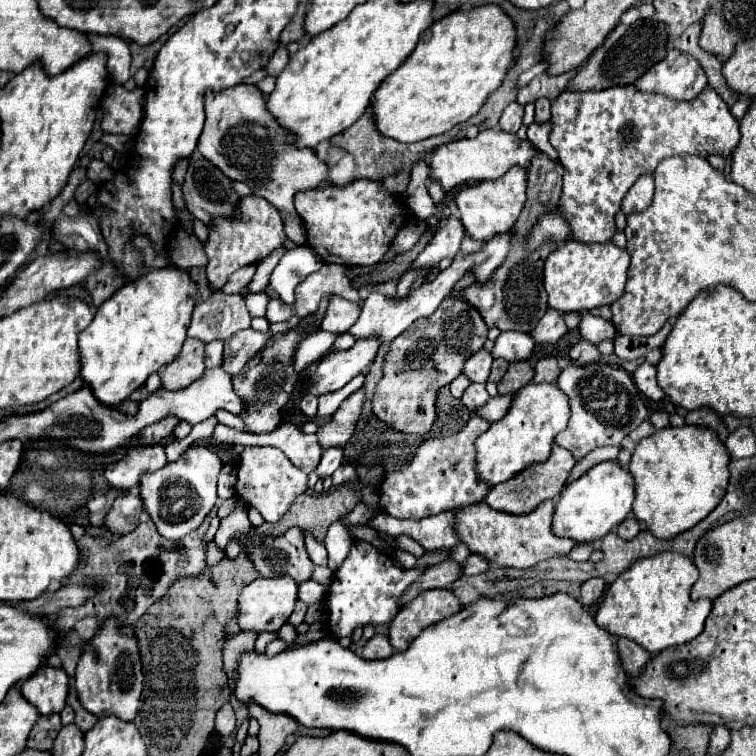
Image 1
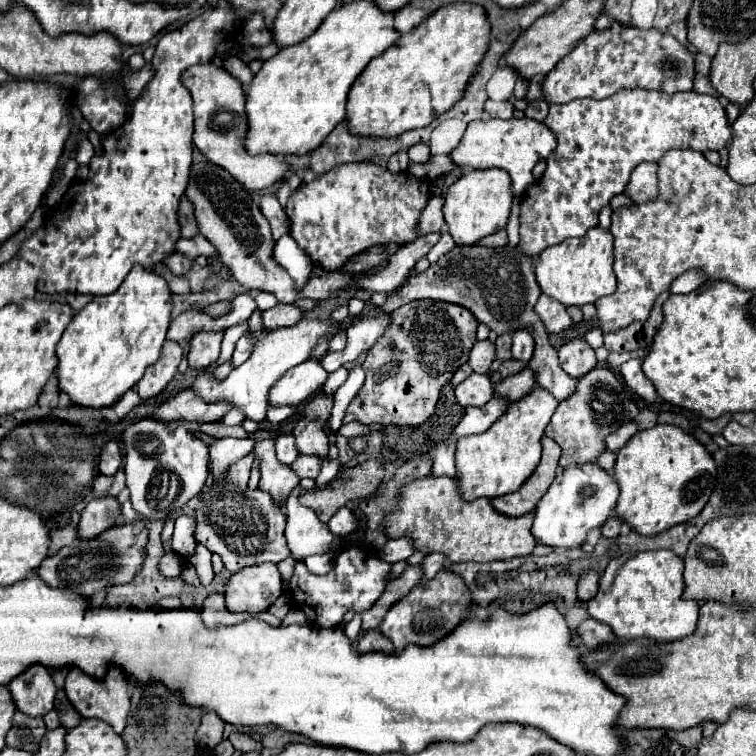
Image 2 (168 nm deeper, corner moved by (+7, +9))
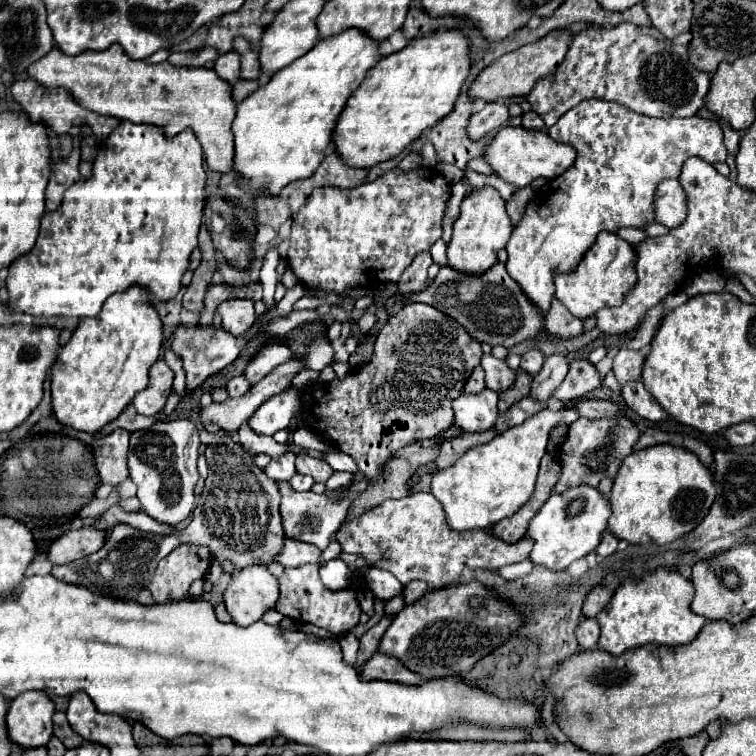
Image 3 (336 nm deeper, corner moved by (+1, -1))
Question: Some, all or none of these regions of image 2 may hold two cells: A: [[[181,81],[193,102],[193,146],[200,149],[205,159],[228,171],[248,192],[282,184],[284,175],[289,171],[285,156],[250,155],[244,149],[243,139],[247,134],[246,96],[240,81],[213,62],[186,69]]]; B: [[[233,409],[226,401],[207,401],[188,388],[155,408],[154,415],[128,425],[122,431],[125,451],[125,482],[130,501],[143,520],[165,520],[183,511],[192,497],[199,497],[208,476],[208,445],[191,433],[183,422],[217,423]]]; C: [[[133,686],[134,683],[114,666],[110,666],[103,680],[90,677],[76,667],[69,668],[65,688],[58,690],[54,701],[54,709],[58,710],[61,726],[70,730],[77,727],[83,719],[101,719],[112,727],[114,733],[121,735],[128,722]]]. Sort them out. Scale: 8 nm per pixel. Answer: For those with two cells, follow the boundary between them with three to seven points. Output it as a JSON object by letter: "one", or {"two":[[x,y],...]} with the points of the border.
{"A":"one","B":{"two":[[153,415],[161,422],[181,423]]},"C":{"two":[[64,689],[67,700],[83,718]]}}

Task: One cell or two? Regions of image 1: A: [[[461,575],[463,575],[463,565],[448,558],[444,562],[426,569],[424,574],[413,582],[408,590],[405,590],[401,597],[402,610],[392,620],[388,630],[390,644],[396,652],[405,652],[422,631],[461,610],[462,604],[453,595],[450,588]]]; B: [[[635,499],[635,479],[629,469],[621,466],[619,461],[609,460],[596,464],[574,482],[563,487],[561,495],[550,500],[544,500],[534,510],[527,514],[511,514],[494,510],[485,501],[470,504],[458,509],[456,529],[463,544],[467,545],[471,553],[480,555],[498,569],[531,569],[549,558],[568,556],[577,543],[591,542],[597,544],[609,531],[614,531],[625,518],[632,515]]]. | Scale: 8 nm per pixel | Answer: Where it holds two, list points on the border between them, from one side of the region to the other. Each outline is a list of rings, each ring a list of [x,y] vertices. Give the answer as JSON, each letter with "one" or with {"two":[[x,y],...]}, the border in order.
{"A":{"two":[[449,588],[435,587],[421,591],[402,605]]},"B":{"two":[[555,500],[551,522],[552,531],[557,536],[568,537],[576,543]]}}

